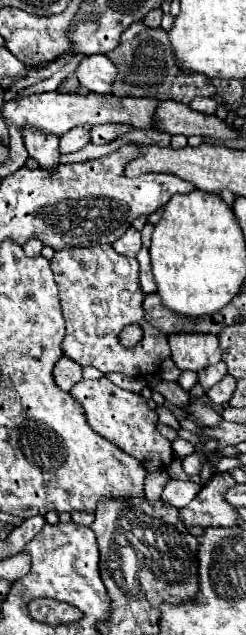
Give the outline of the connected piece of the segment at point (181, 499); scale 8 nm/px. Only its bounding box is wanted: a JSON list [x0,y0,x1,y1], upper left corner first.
[162,480,200,508]

